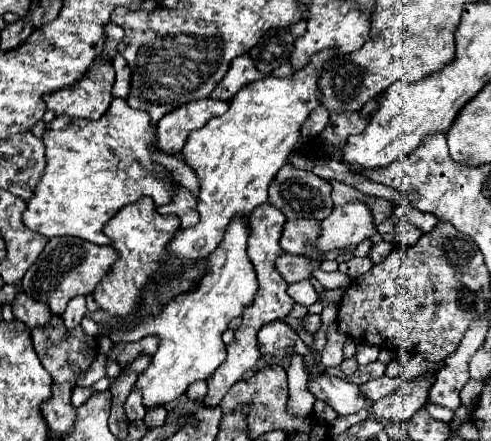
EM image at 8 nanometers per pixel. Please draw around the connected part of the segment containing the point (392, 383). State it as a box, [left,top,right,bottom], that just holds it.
[360,377,402,401]

